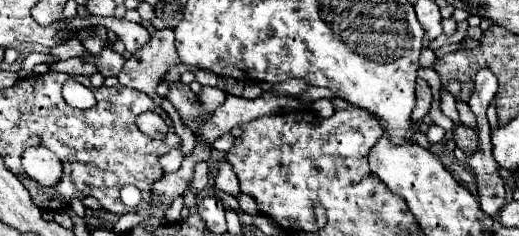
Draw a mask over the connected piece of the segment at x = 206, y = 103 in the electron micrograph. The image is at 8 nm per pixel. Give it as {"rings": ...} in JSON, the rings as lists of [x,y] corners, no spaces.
{"rings":[[[203,86],[201,92],[197,94],[197,98],[201,100],[201,108],[205,108],[207,112],[215,112],[227,98],[227,94],[219,88],[211,88],[211,86]]]}

